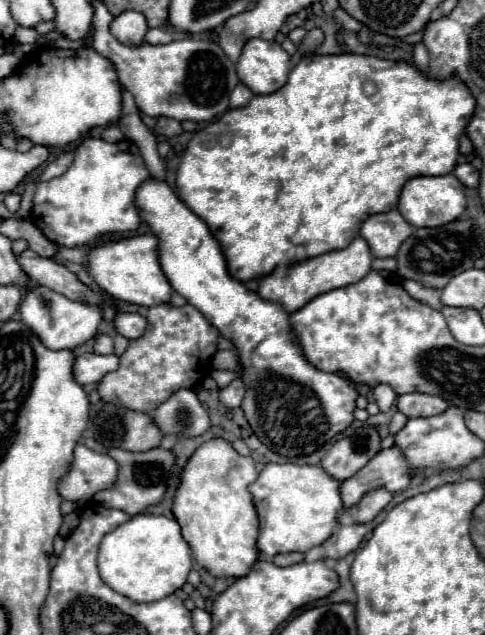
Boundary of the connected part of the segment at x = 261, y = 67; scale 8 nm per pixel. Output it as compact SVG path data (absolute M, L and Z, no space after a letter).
M249 40L237 60L237 76L253 94L277 92L285 86L289 70L289 56L275 40Z

